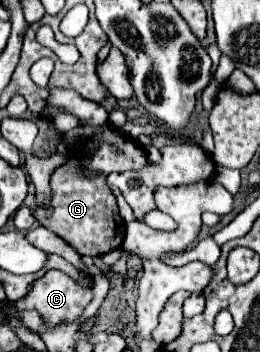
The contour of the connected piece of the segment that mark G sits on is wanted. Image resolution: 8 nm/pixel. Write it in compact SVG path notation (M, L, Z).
M69 160L67 164L55 170L51 178L51 188L53 188L51 210L45 210L37 216L41 226L59 234L83 256L85 254L103 256L111 250L121 248L123 236L125 236L125 224L119 216L115 194L105 184L105 176L97 176L89 180L83 174L79 174L77 164Z

